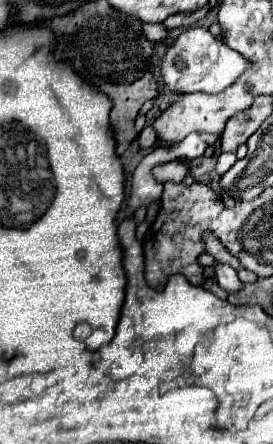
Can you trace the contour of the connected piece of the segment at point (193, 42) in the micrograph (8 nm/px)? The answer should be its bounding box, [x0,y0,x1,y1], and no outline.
[161,27,249,93]

